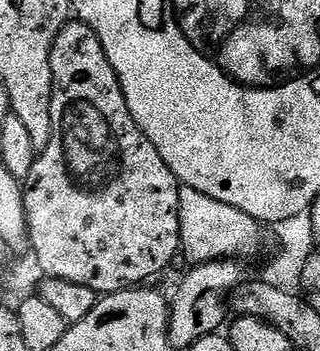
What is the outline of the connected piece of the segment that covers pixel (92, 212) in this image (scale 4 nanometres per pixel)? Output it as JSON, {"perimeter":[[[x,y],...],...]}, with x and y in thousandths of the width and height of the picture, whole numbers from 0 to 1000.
{"perimeter":[[[222,57],[206,77],[175,103],[163,125],[163,228],[169,259],[163,262],[163,399],[150,399],[150,422],[138,422],[106,453],[100,490],[75,510],[75,561],[81,570],[81,641],[88,647],[88,689],[106,718],[100,735],[134,766],[141,789],[213,798],[225,809],[263,809],[263,821],[288,821],[309,843],[359,838],[366,826],[428,818],[456,809],[466,792],[506,781],[544,746],[544,732],[559,732],[569,698],[569,664],[563,661],[563,558],[569,541],[556,504],[513,467],[513,444],[488,433],[488,410],[450,387],[450,376],[413,342],[413,319],[394,293],[394,276],[381,259],[375,228],[288,80],[275,80],[256,63]]]}

